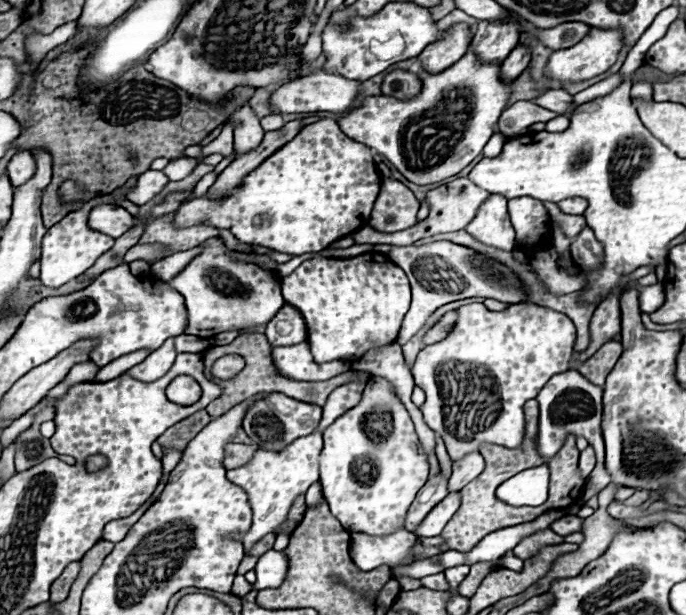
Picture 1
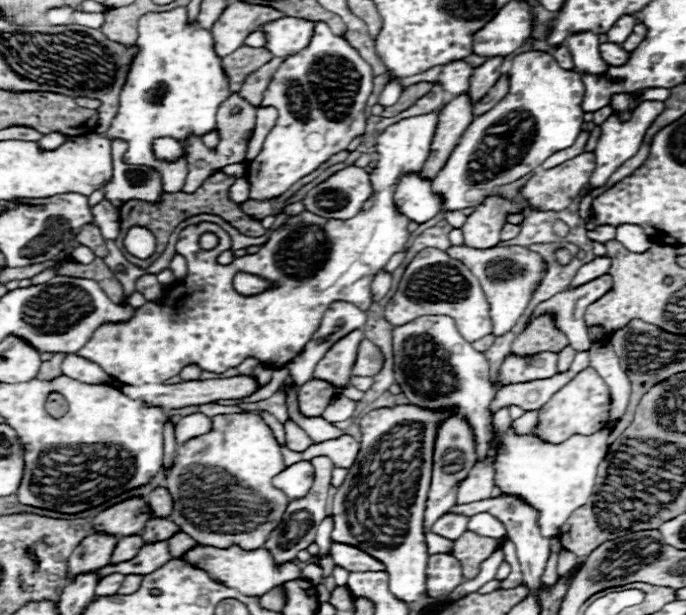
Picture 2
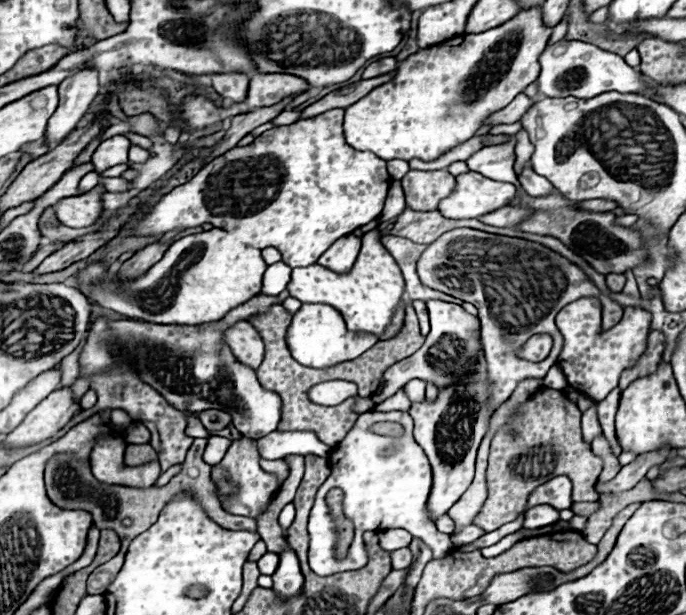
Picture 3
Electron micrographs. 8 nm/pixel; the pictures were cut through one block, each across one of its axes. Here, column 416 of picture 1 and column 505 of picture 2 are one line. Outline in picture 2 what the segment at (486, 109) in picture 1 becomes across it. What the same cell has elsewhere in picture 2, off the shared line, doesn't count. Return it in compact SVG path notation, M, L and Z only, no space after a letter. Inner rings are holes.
M530 50L512 58L506 76L510 82L506 98L470 122L432 182L434 192L444 196L444 210L478 206L494 192L492 188L526 176L554 152L572 146L582 132L584 84L576 70L560 68L550 52Z

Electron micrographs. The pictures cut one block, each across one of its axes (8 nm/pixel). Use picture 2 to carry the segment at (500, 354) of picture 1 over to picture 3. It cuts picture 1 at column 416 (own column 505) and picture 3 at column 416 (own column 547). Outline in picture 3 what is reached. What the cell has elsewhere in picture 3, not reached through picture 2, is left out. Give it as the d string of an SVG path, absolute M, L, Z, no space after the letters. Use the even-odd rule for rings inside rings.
M428 300L426 304L428 304L428 312L430 312L432 330L426 336L424 346L416 354L412 354L410 358L392 364L384 372L378 392L372 396L374 404L380 404L386 398L394 396L406 382L410 382L414 378L420 378L424 382L432 382L432 384L436 384L436 388L446 388L446 386L458 384L464 376L468 376L472 372L472 366L476 364L476 358L482 350L482 344L478 338L478 332L480 332L478 316L468 314L458 304L450 304L450 302L442 302L442 300Z

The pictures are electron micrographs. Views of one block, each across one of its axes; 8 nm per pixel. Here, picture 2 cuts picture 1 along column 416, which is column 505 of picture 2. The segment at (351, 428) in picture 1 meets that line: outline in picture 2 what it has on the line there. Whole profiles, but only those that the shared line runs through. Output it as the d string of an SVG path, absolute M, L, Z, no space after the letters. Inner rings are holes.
M512 430L502 440L498 458L496 458L496 476L494 482L504 494L522 496L538 512L538 526L542 536L550 538L560 534L560 526L566 522L574 508L580 508L588 502L594 482L598 462L608 454L608 434L610 430L596 432L594 436L572 436L564 442L564 448L544 444L534 436L516 436Z

